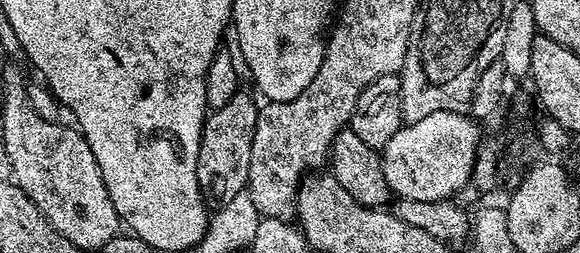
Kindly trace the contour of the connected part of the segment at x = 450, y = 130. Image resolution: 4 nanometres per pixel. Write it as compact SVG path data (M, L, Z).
M460 111L430 113L422 121L405 123L382 149L388 190L393 196L415 201L451 200L469 186L474 161L482 146L481 124Z

